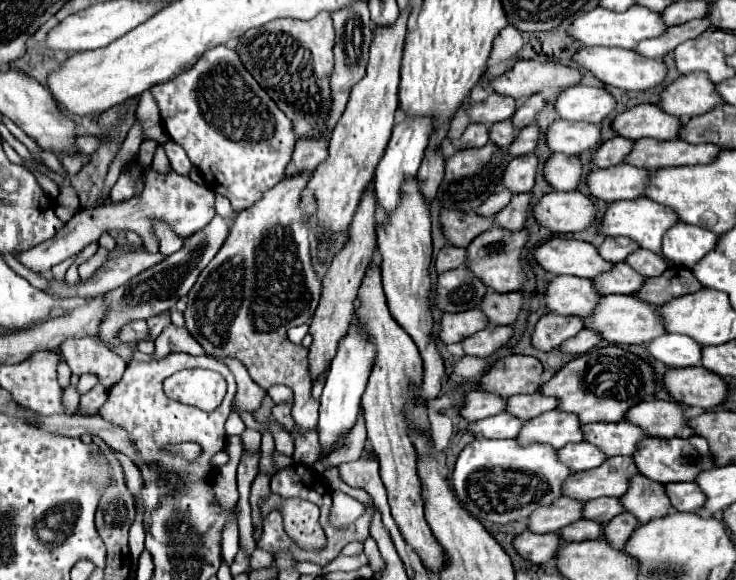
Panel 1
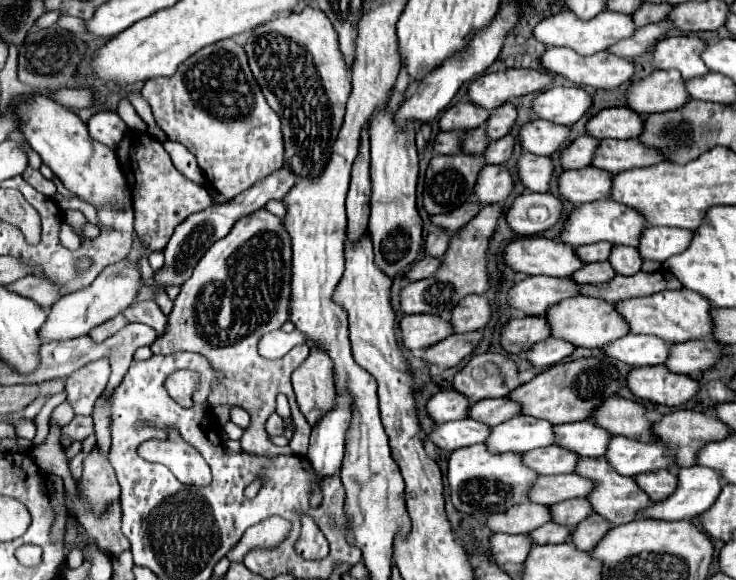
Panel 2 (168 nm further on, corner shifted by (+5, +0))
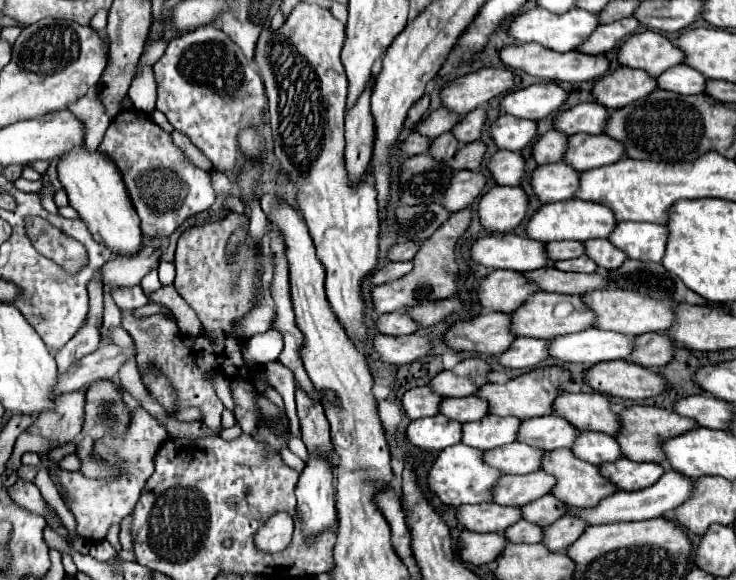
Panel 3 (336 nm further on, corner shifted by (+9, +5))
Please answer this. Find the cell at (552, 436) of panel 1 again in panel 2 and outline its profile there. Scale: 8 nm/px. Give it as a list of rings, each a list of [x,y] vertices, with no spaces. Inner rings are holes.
[[[516,415],[514,419],[492,427],[490,439],[486,445],[490,451],[506,453],[506,451],[532,451],[538,447],[548,447],[556,439],[554,425],[544,419],[536,419],[530,415]]]

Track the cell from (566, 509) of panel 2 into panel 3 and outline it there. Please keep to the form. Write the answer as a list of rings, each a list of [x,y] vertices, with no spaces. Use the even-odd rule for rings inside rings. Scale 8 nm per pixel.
[[[546,494],[530,504],[524,504],[520,510],[522,510],[522,518],[532,522],[532,524],[538,524],[538,526],[550,526],[552,522],[556,522],[558,518],[562,518],[562,502],[558,502],[558,498]]]

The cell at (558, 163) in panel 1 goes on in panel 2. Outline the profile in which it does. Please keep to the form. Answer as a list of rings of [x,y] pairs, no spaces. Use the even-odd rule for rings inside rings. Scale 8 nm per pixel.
[[[522,153],[518,159],[518,173],[530,191],[548,193],[554,177],[554,161],[550,157]]]

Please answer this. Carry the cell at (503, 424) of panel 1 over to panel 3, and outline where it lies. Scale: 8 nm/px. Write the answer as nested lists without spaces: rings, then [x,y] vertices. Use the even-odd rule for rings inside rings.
[[[442,414],[420,418],[408,424],[406,442],[420,450],[440,452],[452,444],[458,444],[462,438],[462,424],[454,422]]]

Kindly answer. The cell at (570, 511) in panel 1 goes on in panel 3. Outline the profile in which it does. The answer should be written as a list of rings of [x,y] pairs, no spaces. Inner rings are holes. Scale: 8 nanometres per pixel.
[[[482,502],[482,504],[464,504],[456,508],[456,520],[470,532],[496,532],[502,534],[508,526],[518,522],[520,508],[508,508],[498,506],[494,502]]]

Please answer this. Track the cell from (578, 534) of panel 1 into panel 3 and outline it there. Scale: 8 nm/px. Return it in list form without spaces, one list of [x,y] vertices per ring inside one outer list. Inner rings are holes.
[[[518,520],[514,526],[506,528],[504,538],[508,542],[528,542],[528,544],[542,542],[542,528],[530,524],[526,520]]]

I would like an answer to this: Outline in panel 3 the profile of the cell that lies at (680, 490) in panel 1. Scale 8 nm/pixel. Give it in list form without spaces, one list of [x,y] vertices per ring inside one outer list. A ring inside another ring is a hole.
[[[618,458],[616,462],[604,462],[600,468],[600,474],[612,482],[618,490],[642,490],[658,482],[658,478],[664,474],[664,468],[660,464],[652,462],[632,462],[628,458]]]

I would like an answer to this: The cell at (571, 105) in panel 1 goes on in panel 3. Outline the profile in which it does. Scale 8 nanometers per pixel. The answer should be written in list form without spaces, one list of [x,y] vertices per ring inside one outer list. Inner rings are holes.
[[[556,82],[534,84],[502,96],[500,112],[516,118],[540,120],[544,116],[552,116],[554,112],[558,112],[564,100],[566,92]]]

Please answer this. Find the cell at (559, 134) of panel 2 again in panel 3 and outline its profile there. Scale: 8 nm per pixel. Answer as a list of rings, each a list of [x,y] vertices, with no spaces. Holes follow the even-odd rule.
[[[508,114],[498,116],[490,128],[490,138],[500,150],[522,150],[536,138],[536,122],[510,118]]]

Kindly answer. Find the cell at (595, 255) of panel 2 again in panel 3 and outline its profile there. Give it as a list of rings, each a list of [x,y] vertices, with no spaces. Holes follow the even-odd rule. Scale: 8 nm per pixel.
[[[564,240],[564,242],[548,242],[546,244],[546,256],[552,262],[568,260],[568,258],[578,258],[582,254],[584,254],[584,244],[582,242]]]

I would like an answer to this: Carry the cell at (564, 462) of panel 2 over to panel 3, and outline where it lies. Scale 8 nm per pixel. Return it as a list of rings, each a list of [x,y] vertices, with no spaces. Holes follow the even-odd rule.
[[[512,442],[494,450],[486,450],[482,460],[502,474],[528,474],[538,470],[542,454],[544,450],[526,446],[524,442]]]

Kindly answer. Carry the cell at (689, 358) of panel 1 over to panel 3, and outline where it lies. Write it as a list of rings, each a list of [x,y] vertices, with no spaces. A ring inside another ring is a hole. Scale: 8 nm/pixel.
[[[594,328],[548,340],[548,356],[560,362],[592,366],[608,360],[628,360],[628,354],[632,354],[632,338]]]

